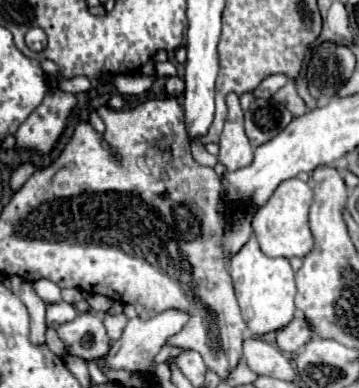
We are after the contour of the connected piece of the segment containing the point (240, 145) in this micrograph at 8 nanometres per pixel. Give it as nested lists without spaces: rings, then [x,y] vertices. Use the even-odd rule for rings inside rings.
[[[230,92],[226,96],[226,104],[228,104],[228,118],[218,142],[220,144],[218,160],[228,170],[238,170],[252,162],[252,146],[244,132],[244,112],[240,108],[240,98],[234,92]]]

